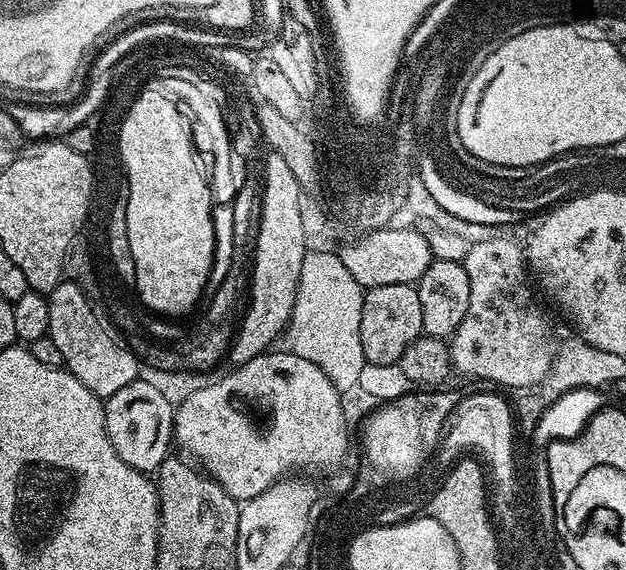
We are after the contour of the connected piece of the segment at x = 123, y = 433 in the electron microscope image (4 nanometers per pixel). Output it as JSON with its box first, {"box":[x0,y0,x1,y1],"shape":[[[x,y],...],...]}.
{"box":[104,377,175,473],"shape":[[[138,377],[135,381],[131,381],[131,385],[123,385],[119,393],[104,400],[104,405],[107,437],[111,437],[111,445],[115,445],[115,453],[119,453],[119,457],[123,457],[123,461],[127,461],[127,465],[135,469],[146,473],[156,472],[162,461],[170,458],[169,446],[172,448],[175,443],[173,437],[174,404],[172,402],[169,404],[168,397],[155,384],[148,383],[145,377]]]}

